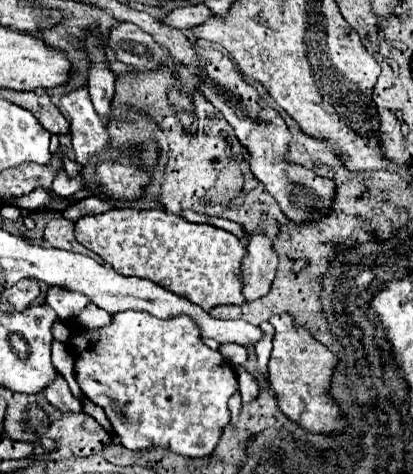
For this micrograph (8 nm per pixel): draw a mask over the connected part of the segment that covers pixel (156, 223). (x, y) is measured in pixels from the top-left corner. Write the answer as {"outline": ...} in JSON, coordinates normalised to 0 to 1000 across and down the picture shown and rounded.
{"outline":[[[266,443],[252,451],[208,451],[184,468],[184,506],[203,515],[213,527],[232,532],[252,553],[262,553],[295,582],[334,582],[368,591],[397,612],[431,620],[470,641],[479,641],[494,658],[508,658],[518,646],[538,641],[591,641],[596,629],[586,620],[586,544],[600,536],[586,511],[513,473],[465,473],[426,451],[392,451],[392,443]]]}

